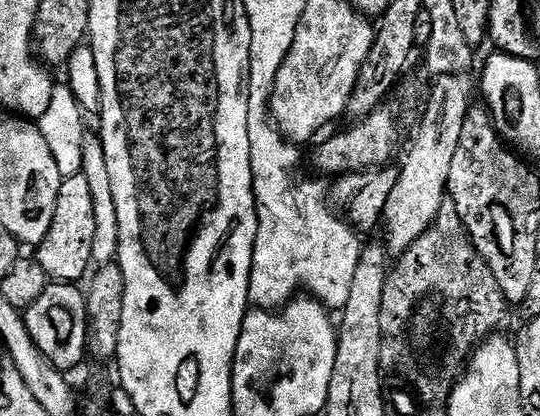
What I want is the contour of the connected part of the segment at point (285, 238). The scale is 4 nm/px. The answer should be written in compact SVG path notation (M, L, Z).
M266 130L263 134L254 132L250 136L254 196L261 213L270 217L270 235L254 245L250 301L255 307L277 311L303 286L306 289L303 291L313 295L330 312L341 312L346 309L352 292L363 239L358 239L359 231L345 217L337 218L328 207L298 206L294 177L298 174L298 161L302 158L298 150L301 149L274 130Z

